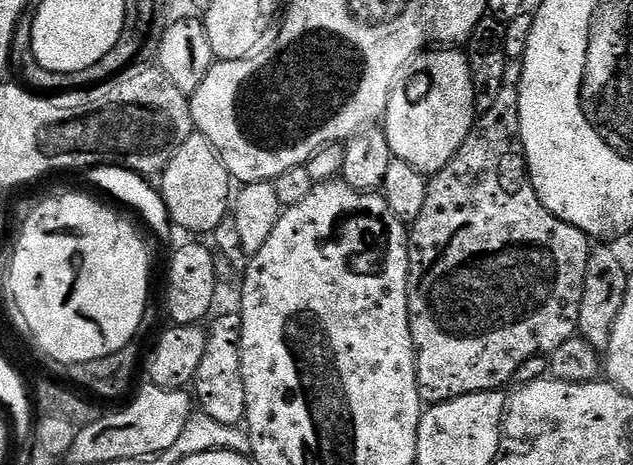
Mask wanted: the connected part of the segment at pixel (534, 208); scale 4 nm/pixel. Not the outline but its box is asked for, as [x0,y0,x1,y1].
[407,82,592,405]

